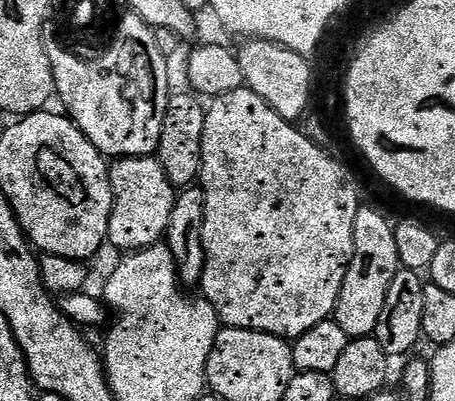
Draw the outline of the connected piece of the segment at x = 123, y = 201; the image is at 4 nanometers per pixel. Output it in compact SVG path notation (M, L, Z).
M149 155L116 159L109 164L110 184L114 194L112 217L108 225L108 243L118 253L129 253L159 246L169 229L176 188L170 183L160 161Z

